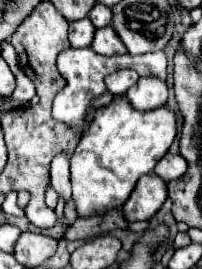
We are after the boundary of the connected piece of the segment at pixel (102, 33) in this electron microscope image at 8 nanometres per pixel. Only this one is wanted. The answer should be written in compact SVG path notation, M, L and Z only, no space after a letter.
M112 27L96 29L96 35L94 35L94 41L90 47L98 55L124 55L126 53L126 45L122 43L122 39L118 39L118 35Z

